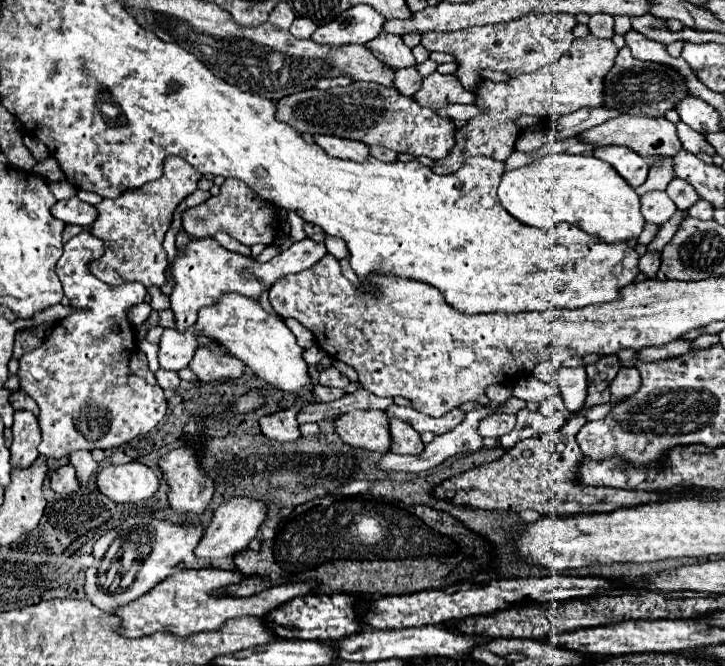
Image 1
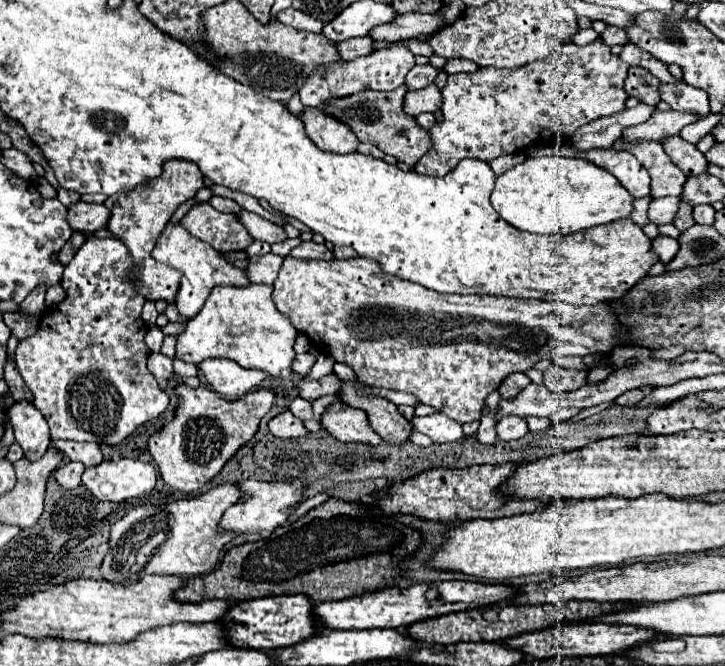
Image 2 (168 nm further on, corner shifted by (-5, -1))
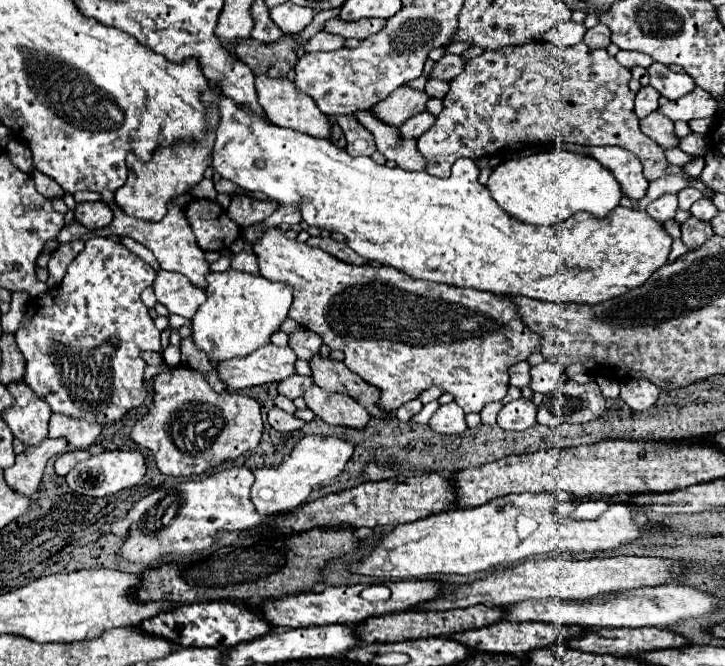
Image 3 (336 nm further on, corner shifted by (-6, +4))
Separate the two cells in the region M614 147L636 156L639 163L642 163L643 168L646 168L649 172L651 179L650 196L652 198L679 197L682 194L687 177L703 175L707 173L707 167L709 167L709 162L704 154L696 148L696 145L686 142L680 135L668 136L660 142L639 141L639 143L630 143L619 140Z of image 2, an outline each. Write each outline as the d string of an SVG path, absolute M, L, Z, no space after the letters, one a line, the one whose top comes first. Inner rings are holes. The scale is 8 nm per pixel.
M680 135L668 136L660 140L662 149L670 160L682 170L687 177L694 177L707 173L709 162L696 145L686 142Z
M619 140L614 147L636 156L643 168L649 172L651 179L650 196L652 198L679 197L682 194L687 176L666 155L660 142L639 141L639 143L630 143Z

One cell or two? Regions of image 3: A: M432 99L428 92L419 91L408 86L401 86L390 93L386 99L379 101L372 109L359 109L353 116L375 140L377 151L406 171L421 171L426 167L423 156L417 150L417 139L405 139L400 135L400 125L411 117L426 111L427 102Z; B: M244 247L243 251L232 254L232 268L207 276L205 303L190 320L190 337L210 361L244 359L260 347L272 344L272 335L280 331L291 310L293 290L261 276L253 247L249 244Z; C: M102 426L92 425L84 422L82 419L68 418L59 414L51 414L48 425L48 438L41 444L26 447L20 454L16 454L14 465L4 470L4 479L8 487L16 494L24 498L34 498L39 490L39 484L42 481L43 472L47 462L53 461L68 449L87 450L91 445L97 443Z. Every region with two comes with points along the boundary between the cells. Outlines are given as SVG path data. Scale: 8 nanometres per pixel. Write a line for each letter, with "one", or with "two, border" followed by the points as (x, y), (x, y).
A: two, border (373, 109), (385, 122), (399, 127)
B: two, border (231, 268), (242, 272), (259, 274)
C: two, border (48, 438), (64, 438), (69, 448)

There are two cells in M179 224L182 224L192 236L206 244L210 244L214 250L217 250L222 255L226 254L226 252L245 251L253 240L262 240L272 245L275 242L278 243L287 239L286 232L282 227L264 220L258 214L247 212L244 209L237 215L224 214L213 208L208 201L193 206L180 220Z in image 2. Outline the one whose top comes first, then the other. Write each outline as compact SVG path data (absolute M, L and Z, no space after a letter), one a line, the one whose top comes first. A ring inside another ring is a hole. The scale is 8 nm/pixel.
M208 201L193 206L179 224L222 255L245 251L253 242L237 215L218 212Z
M243 209L240 214L237 214L237 217L253 240L262 240L272 245L275 242L278 243L287 239L286 232L284 232L282 227L264 220L258 214L247 212L247 210Z

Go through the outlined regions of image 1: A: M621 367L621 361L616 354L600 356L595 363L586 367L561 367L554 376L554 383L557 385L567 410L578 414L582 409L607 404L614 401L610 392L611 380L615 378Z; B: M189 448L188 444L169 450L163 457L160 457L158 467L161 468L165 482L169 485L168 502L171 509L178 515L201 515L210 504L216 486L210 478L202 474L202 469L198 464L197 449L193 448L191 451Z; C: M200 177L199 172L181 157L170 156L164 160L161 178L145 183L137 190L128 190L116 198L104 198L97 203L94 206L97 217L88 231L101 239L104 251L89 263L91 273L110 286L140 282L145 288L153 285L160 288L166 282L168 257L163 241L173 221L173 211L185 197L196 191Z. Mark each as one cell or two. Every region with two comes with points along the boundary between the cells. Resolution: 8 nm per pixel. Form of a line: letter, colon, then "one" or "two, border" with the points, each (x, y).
A: two, border (584, 367), (587, 380), (584, 408)
B: one
C: one

